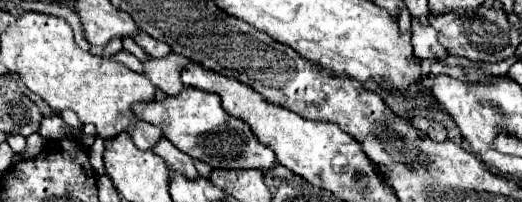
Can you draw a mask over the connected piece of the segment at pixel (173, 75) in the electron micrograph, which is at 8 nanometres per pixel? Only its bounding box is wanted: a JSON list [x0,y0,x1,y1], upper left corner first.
[144,51,194,95]

